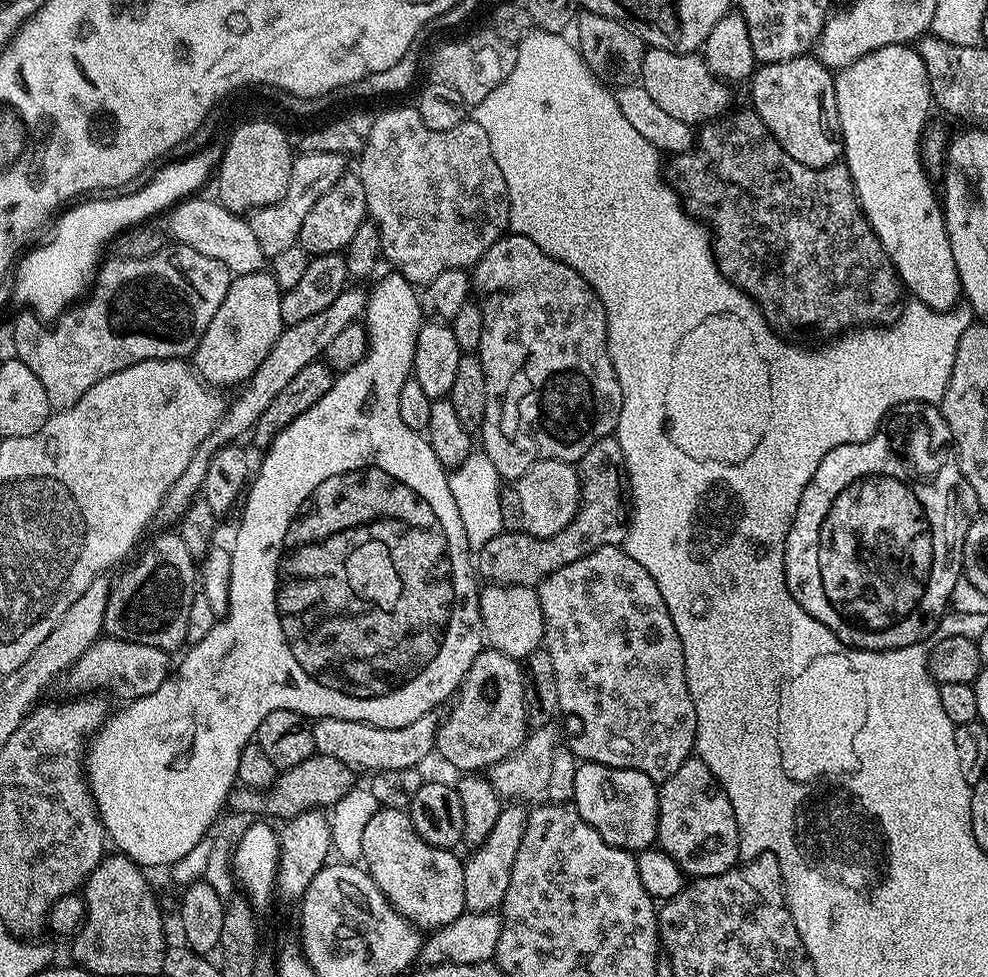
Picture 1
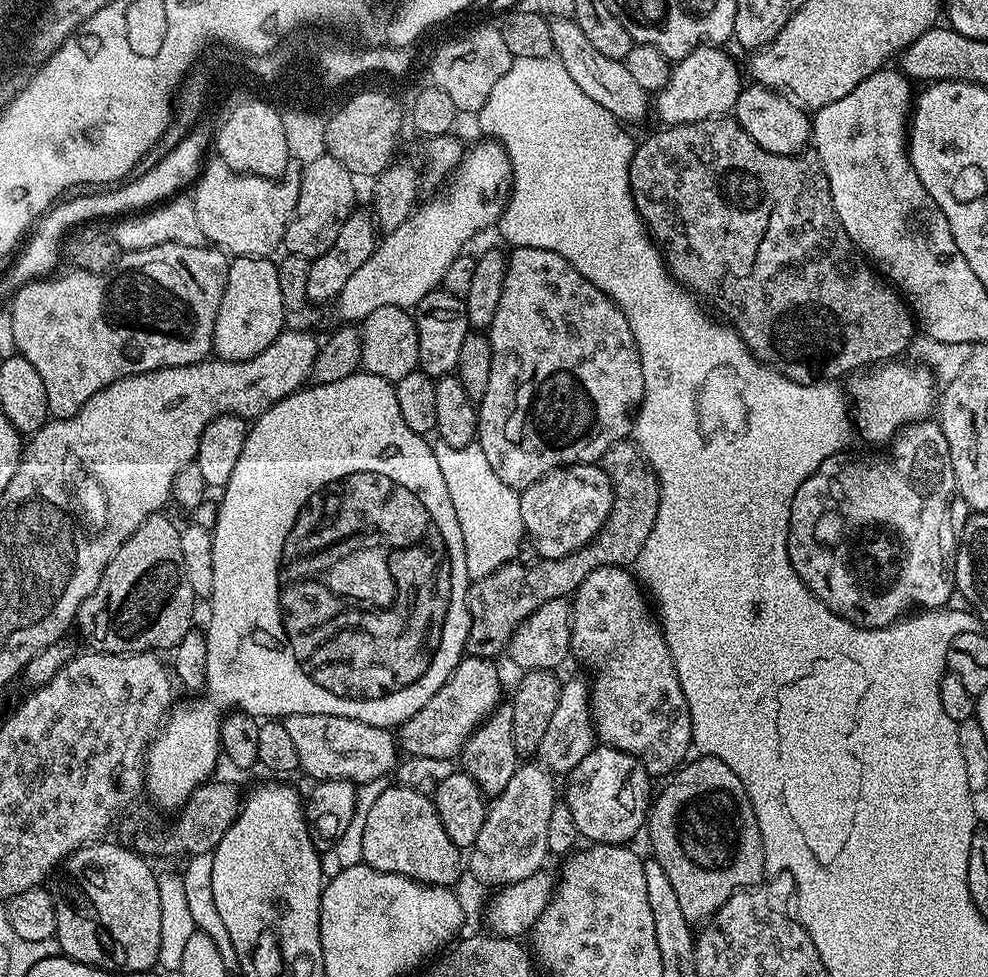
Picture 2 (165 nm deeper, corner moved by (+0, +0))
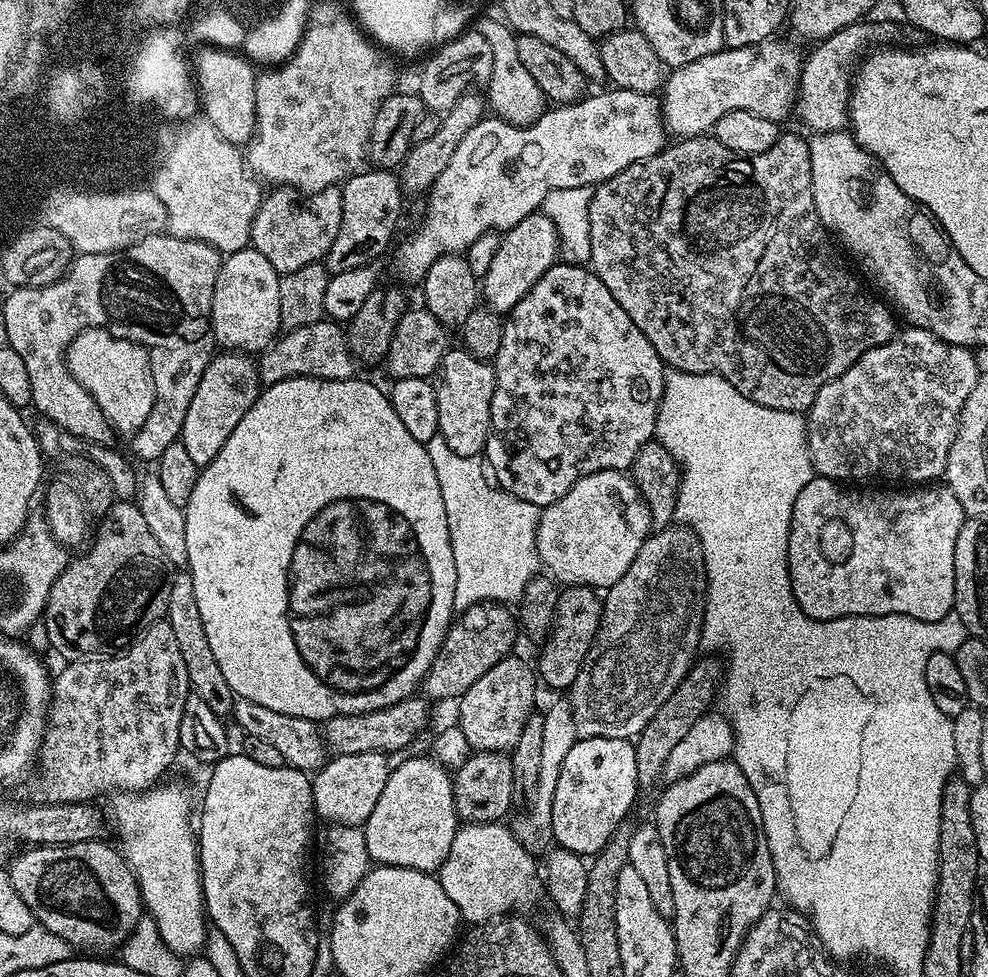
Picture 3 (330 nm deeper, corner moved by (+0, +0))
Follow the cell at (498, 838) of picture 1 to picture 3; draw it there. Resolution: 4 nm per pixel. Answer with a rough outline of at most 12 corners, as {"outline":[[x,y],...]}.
{"outline":[[554,701],[542,715],[542,762],[528,809],[511,817],[527,852],[553,843],[552,799],[562,761],[578,739],[572,706]]}

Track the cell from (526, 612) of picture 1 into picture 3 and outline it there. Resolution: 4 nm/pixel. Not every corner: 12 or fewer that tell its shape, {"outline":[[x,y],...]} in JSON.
{"outline":[[586,584],[565,587],[538,676],[571,689],[586,662],[602,596]]}

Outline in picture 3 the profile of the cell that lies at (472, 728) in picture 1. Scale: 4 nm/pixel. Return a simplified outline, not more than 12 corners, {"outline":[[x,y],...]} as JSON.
{"outline":[[427,699],[323,721],[337,756],[400,752],[427,726]]}

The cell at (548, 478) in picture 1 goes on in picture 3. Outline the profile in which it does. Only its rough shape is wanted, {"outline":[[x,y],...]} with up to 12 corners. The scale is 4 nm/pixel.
{"outline":[[586,474],[543,509],[540,563],[607,590],[653,531],[631,475]]}

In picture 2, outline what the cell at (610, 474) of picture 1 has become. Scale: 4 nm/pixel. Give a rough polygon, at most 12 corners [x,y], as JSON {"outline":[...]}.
{"outline":[[628,438],[602,467],[603,530],[566,558],[503,564],[471,581],[467,655],[496,658],[542,602],[596,568],[635,565],[660,484]]}

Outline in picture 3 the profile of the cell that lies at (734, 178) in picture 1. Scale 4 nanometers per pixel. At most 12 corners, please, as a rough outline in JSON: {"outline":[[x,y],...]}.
{"outline":[[805,137],[592,188],[591,271],[669,369],[762,406],[896,337]]}

